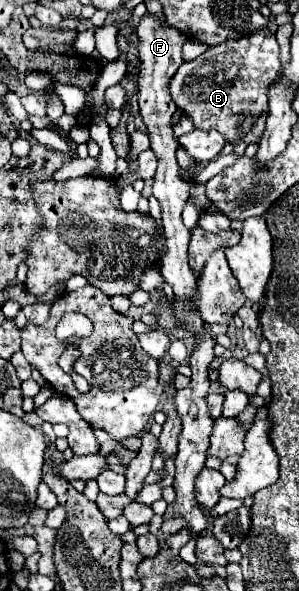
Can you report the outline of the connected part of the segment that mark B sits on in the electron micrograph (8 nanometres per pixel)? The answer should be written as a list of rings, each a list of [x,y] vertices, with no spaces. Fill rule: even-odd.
[[[269,29],[245,35],[219,47],[209,47],[193,61],[185,61],[171,79],[171,97],[197,129],[217,129],[227,135],[227,141],[237,141],[237,127],[247,115],[267,111],[269,85],[275,79],[279,65],[277,39]]]

